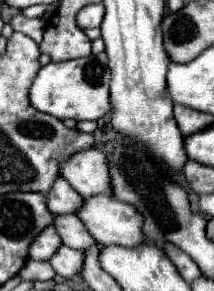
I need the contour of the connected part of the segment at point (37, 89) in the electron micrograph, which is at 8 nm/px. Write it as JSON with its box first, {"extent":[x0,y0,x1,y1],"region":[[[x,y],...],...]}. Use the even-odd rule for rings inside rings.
{"extent":[30,53,110,121],"region":[[[106,53],[62,63],[48,63],[38,71],[34,85],[30,87],[30,103],[34,105],[34,109],[48,113],[60,121],[64,119],[96,121],[110,111],[108,81],[110,81],[110,69]]]}

